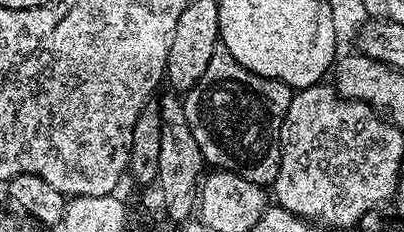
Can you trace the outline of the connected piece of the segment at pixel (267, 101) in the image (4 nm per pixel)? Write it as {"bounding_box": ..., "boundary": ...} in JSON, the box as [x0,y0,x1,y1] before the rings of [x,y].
{"bounding_box":[182,45,292,188],"boundary":[[[220,45],[209,59],[205,68],[205,76],[192,90],[186,91],[182,99],[185,108],[185,120],[189,120],[189,132],[193,132],[193,140],[197,140],[197,148],[201,148],[203,161],[208,167],[227,170],[230,174],[241,176],[253,184],[267,188],[272,185],[281,164],[279,133],[285,120],[285,112],[289,112],[292,96],[291,87],[265,76],[257,76],[249,72],[228,50]]]}

